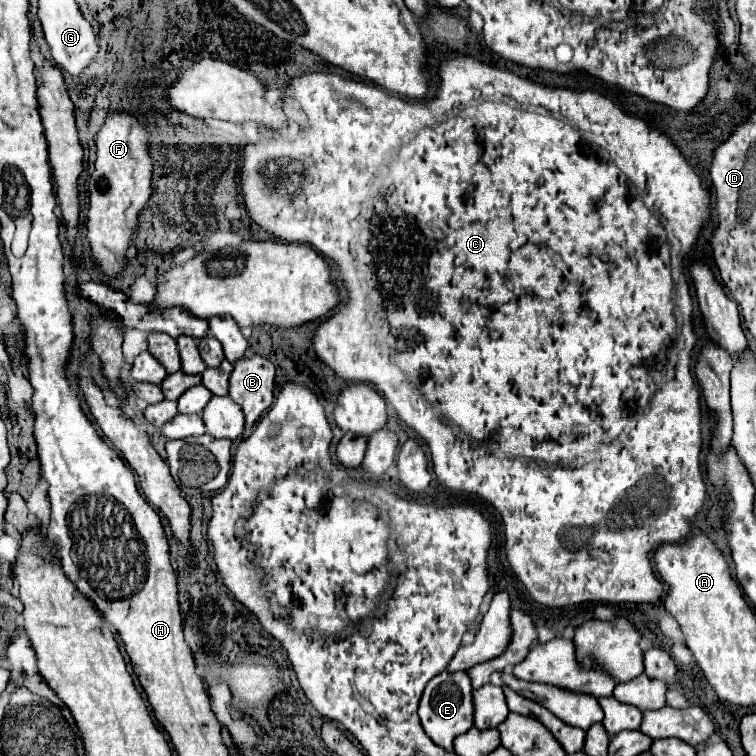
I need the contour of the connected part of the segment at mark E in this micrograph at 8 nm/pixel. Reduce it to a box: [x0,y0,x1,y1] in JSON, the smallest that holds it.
[419,672,473,750]

